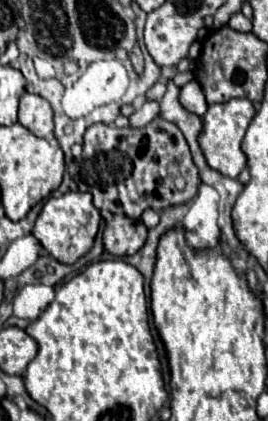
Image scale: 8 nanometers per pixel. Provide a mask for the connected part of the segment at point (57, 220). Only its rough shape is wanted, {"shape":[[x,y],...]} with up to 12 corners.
{"shape":[[89,192],[49,198],[33,236],[59,262],[75,264],[97,236]]}

